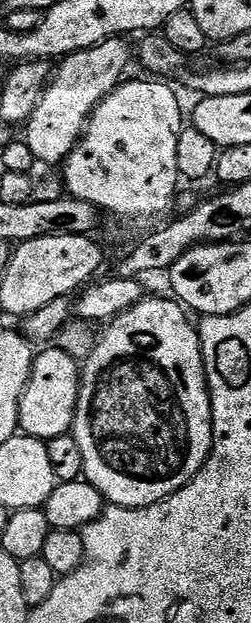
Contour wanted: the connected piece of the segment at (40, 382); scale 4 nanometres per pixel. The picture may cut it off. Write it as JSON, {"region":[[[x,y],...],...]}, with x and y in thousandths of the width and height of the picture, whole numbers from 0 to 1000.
{"region":[[[219,554],[195,555],[195,563],[175,563],[127,578],[127,597],[112,607],[112,616],[96,626],[96,636],[80,639],[80,682],[76,690],[131,705],[179,708],[267,698],[287,690],[287,673],[303,666],[303,645],[319,629],[323,584],[287,576],[263,567],[247,567]]]}

